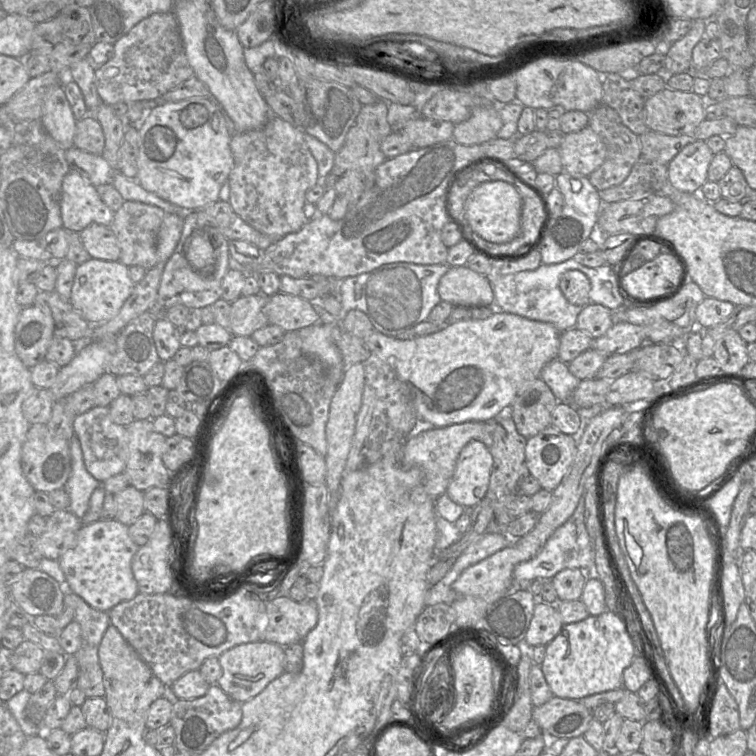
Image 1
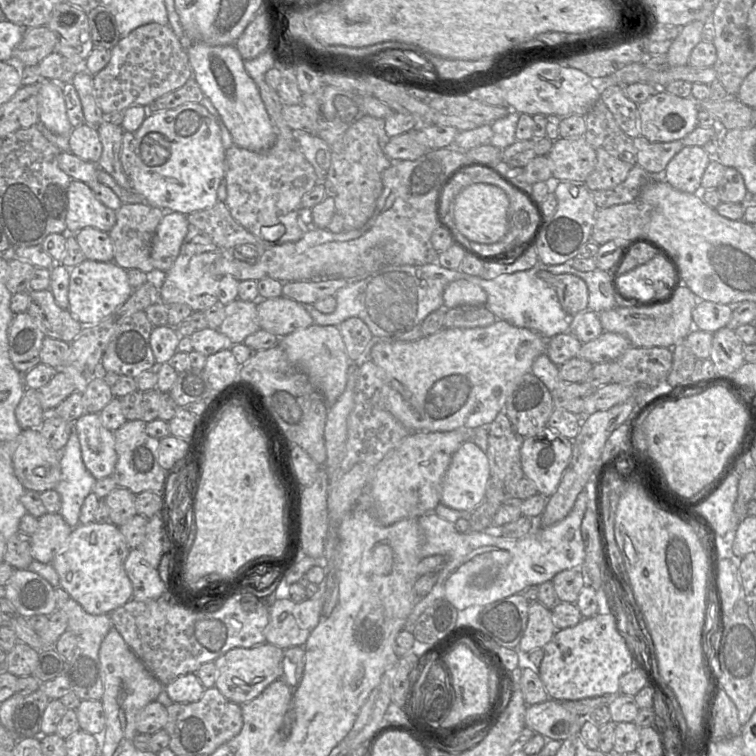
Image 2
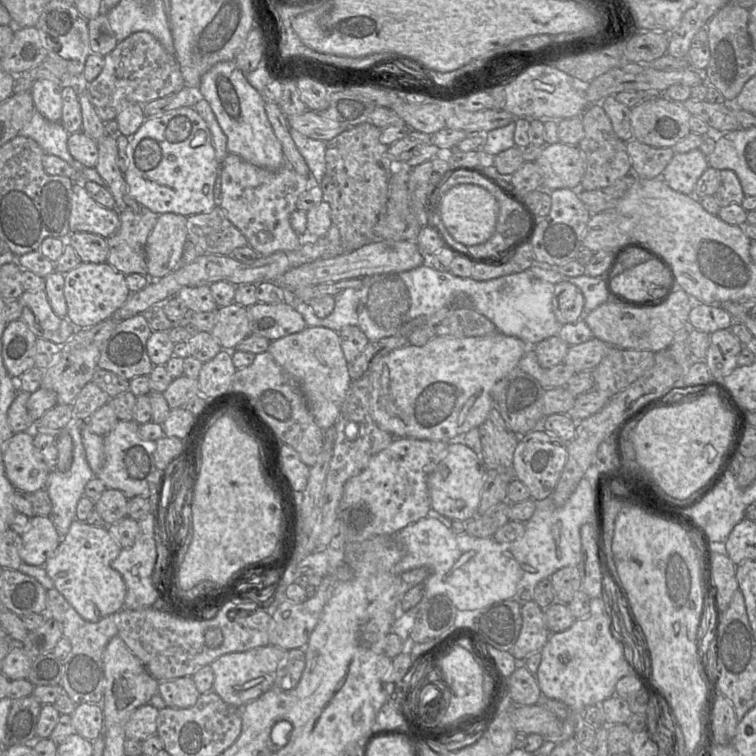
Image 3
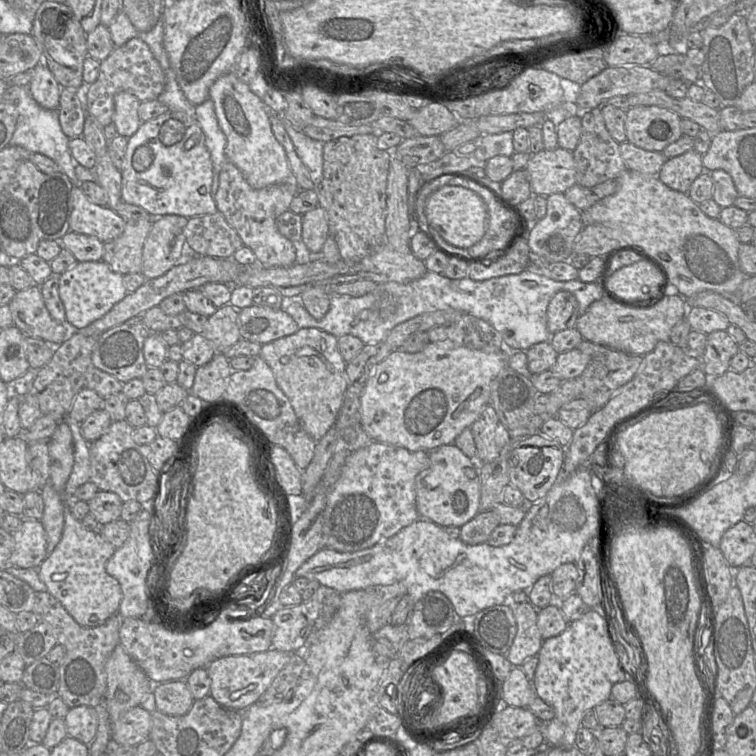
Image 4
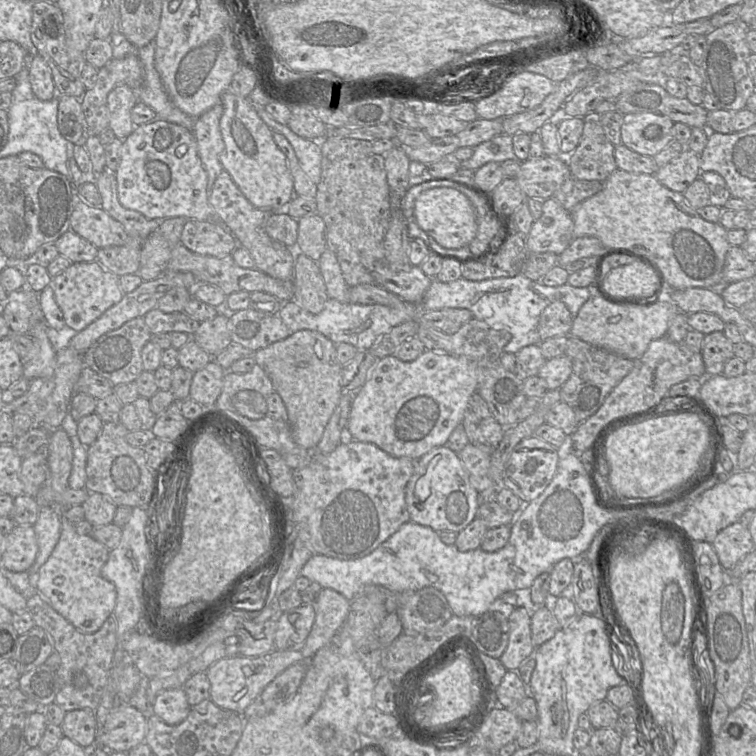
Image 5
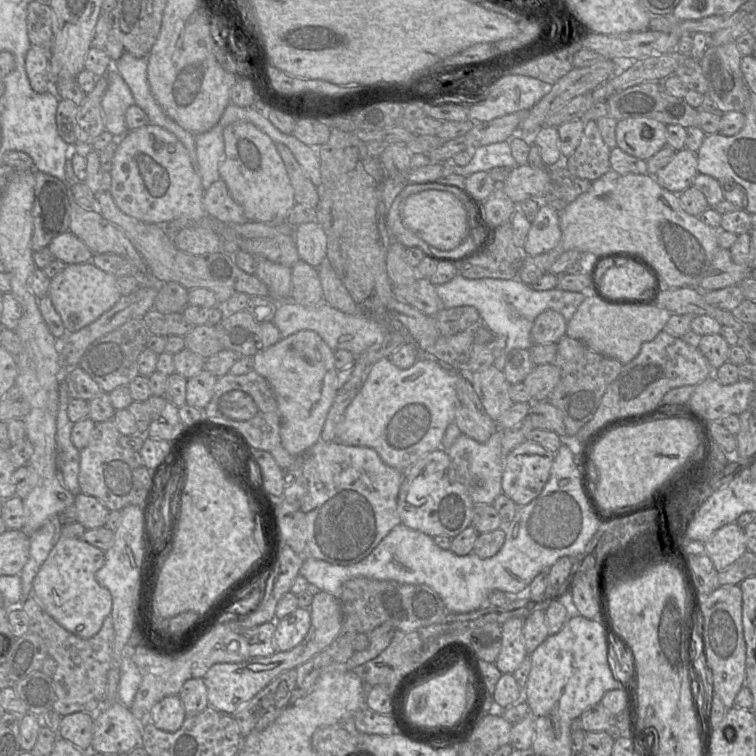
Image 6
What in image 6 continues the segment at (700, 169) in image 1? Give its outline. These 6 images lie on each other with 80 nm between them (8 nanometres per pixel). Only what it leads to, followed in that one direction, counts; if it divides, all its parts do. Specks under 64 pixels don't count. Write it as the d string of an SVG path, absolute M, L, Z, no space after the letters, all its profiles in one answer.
M685 147L677 151L673 159L660 169L654 178L664 189L680 194L693 184L697 174L696 153Z

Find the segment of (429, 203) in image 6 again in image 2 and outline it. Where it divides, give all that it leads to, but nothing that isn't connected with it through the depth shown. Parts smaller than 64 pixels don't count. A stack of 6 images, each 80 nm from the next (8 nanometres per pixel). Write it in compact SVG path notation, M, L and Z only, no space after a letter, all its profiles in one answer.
M475 183L462 189L455 198L454 221L459 232L471 242L494 244L507 232L509 198L498 186Z

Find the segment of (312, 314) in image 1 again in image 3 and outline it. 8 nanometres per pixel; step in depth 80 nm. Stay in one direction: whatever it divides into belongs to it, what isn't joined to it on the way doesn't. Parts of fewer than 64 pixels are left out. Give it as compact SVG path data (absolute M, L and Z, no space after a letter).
M257 302L247 308L251 334L270 341L298 333L306 328L303 316L289 303L265 304Z

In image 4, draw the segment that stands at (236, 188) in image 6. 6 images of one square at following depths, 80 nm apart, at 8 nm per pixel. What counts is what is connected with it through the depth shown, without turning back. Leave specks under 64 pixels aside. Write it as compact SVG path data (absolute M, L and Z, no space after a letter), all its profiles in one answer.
M230 71L213 83L209 98L214 102L219 126L227 139L226 158L242 172L253 188L261 189L293 180L286 152L273 134L269 109L263 99L251 91L248 84L240 81Z

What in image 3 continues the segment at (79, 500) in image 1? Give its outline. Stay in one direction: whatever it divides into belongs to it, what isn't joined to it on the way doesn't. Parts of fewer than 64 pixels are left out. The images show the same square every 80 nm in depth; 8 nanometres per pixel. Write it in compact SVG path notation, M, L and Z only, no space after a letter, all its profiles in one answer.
M72 420L67 426L73 441L73 459L67 471L54 469L46 481L46 490L52 502L50 518L63 538L76 519L76 507L84 495L86 484L95 476L91 470L82 443L81 430L84 423Z

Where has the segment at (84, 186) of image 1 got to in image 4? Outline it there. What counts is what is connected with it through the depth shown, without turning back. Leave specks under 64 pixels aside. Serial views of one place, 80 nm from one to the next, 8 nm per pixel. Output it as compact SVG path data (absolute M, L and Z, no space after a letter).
M73 185L70 230L96 237L106 243L114 240L124 230L126 221L108 206L91 202L78 185Z

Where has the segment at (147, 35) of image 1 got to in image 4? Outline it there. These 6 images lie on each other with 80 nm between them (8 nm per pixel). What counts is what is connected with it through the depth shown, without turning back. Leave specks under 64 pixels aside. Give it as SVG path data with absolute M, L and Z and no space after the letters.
M139 37L130 39L124 45L114 48L110 55L100 62L96 81L87 85L82 93L86 114L97 119L101 126L112 122L114 114L114 95L128 91L141 102L157 100L165 89L165 74L148 45Z

